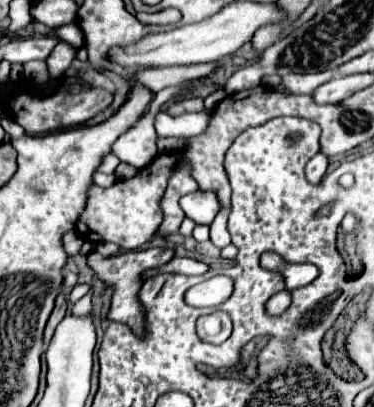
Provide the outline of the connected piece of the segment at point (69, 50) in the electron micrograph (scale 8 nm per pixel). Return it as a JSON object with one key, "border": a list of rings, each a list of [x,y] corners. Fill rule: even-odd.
{"border":[[[59,42],[59,44],[55,46],[55,50],[51,52],[51,56],[47,58],[49,74],[51,74],[55,80],[59,80],[59,78],[65,74],[65,70],[71,66],[71,62],[73,62],[75,56],[77,56],[77,48],[75,48],[75,46],[71,46],[71,44],[67,44],[67,42]]]}

